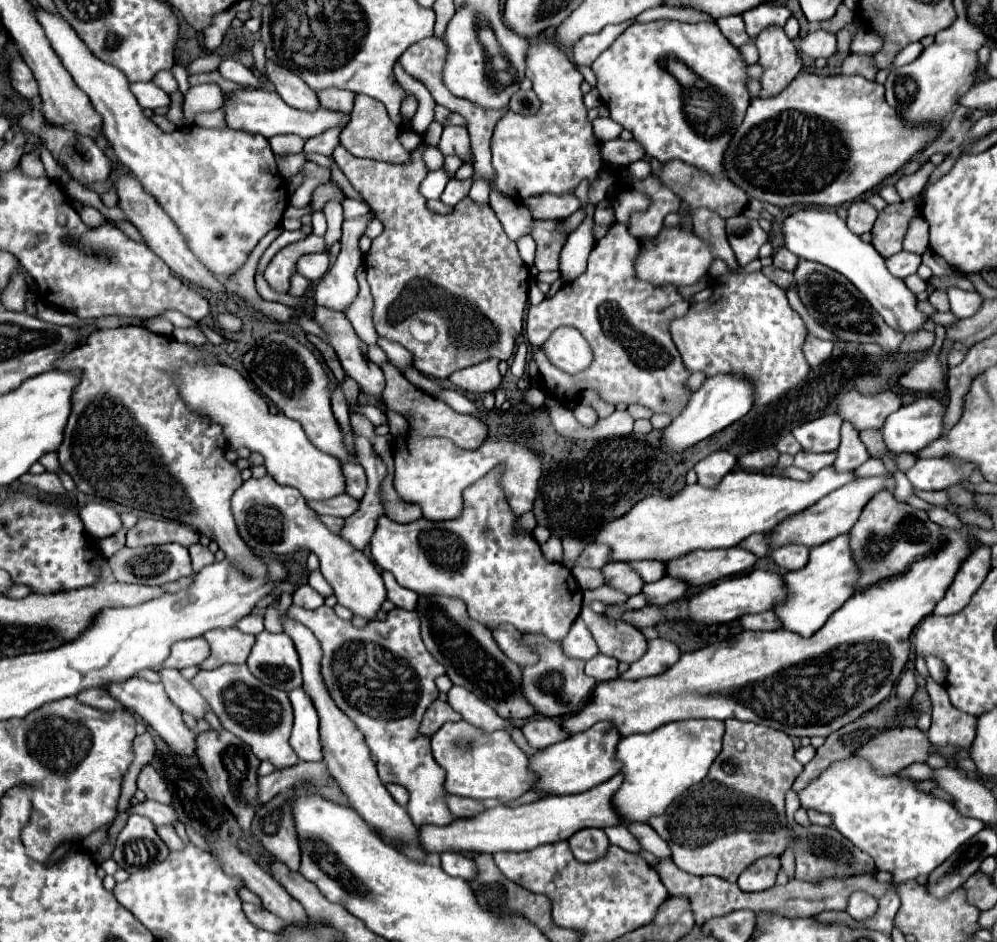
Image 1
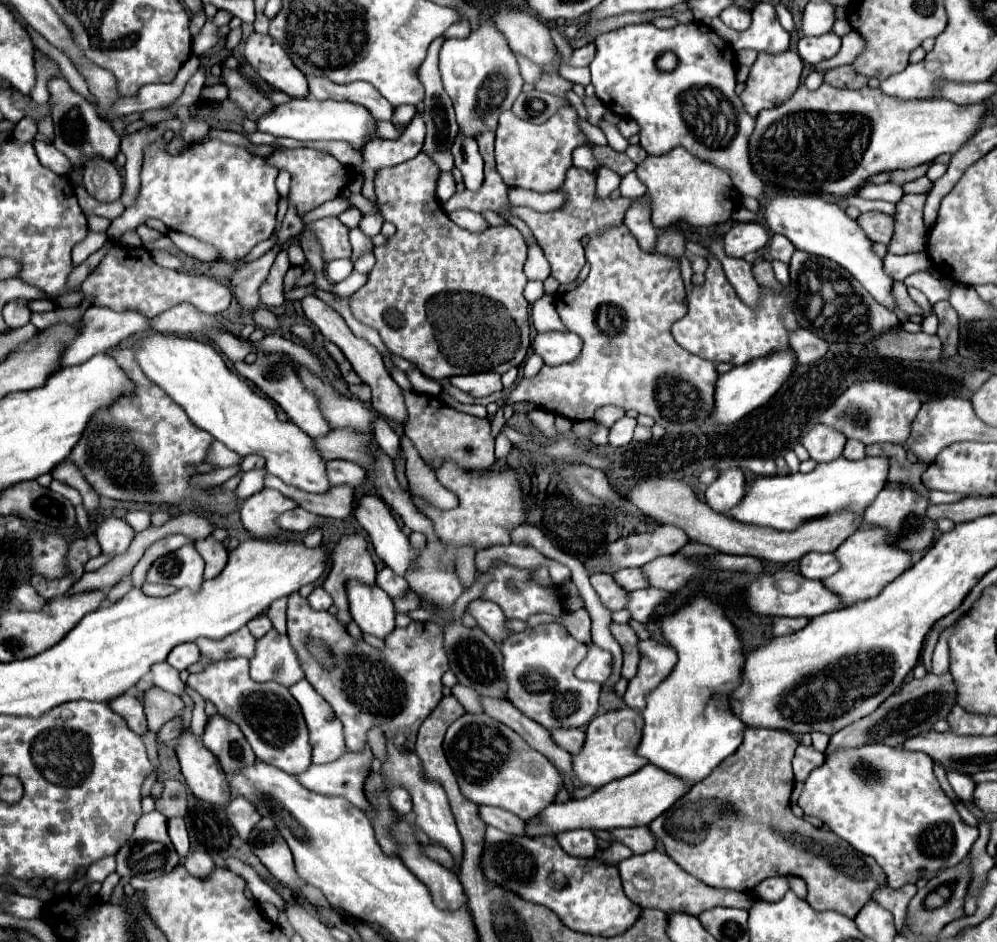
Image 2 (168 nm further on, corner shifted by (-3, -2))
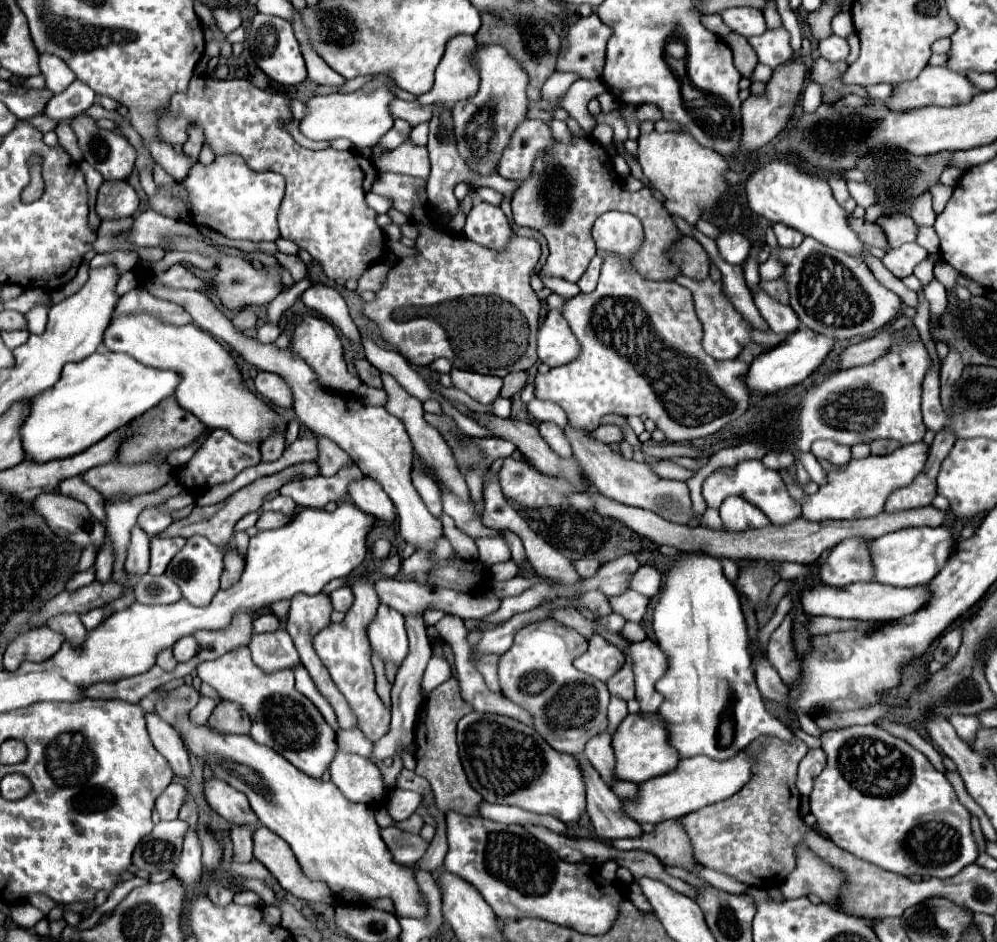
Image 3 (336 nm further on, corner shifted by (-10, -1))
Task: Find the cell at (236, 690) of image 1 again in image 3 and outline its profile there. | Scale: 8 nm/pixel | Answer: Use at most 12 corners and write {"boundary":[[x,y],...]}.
{"boundary":[[247,647],[197,675],[251,717],[251,739],[319,779],[337,743],[293,671]]}

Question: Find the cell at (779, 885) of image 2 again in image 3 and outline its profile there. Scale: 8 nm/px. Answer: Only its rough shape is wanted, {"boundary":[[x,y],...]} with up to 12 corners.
{"boundary":[[801,847],[781,887],[785,899],[815,893],[833,903],[843,875]]}

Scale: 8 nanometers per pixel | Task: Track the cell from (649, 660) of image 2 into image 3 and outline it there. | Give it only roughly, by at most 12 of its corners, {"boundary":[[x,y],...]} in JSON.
{"boundary":[[651,639],[631,643],[635,699],[641,713],[657,713],[655,691],[667,655]]}

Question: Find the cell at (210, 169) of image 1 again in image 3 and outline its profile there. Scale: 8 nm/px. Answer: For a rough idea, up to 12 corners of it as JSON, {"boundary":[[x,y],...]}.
{"boundary":[[195,163],[149,209],[227,239],[275,241],[279,173]]}

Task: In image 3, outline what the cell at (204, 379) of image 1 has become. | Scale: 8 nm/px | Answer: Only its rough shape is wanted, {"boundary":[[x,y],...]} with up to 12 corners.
{"boundary":[[111,321],[103,345],[175,371],[179,405],[243,443],[283,415],[247,389],[231,353],[195,325]]}

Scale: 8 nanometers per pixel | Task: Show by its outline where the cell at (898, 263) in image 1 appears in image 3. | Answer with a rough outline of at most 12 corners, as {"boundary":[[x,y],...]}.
{"boundary":[[917,243],[887,251],[883,265],[899,279],[929,253]]}

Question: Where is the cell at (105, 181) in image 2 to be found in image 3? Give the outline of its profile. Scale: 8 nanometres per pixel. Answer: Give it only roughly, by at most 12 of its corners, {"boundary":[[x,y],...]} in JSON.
{"boundary":[[103,181],[101,219],[131,217],[139,197],[127,181]]}

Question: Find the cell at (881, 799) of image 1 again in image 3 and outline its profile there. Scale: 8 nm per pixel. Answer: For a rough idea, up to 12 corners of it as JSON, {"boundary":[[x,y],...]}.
{"boundary":[[875,725],[827,731],[835,845],[945,879],[979,851],[947,777]]}

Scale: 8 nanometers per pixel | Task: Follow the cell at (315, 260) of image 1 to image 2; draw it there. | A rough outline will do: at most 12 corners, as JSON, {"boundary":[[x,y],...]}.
{"boundary":[[298,244],[288,246],[292,266],[302,266],[306,256]]}

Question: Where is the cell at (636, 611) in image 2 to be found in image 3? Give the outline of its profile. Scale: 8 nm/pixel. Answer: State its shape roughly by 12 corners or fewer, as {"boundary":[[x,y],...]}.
{"boundary":[[627,591],[611,597],[615,613],[641,621],[649,597]]}

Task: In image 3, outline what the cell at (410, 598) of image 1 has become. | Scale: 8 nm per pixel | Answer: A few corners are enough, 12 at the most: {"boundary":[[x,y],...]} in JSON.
{"boundary":[[399,555],[383,559],[379,571],[385,577],[395,577],[401,569]]}

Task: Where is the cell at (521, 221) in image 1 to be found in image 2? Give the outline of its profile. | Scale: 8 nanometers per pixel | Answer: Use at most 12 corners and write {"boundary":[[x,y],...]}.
{"boundary":[[494,132],[476,138],[484,158],[480,192],[464,190],[444,210],[508,214],[508,186],[494,166]]}

